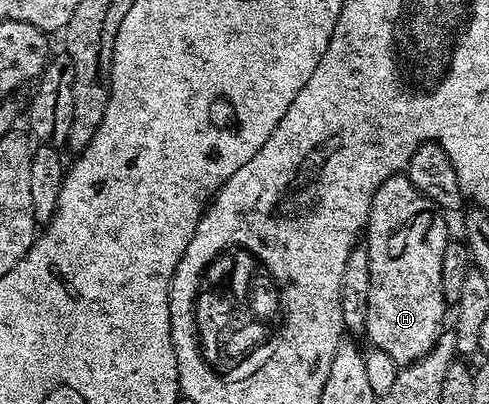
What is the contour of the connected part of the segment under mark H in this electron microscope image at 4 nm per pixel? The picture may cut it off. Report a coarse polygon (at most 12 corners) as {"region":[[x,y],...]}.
{"region":[[404,173],[369,205],[365,334],[399,364],[443,333],[446,215]]}

